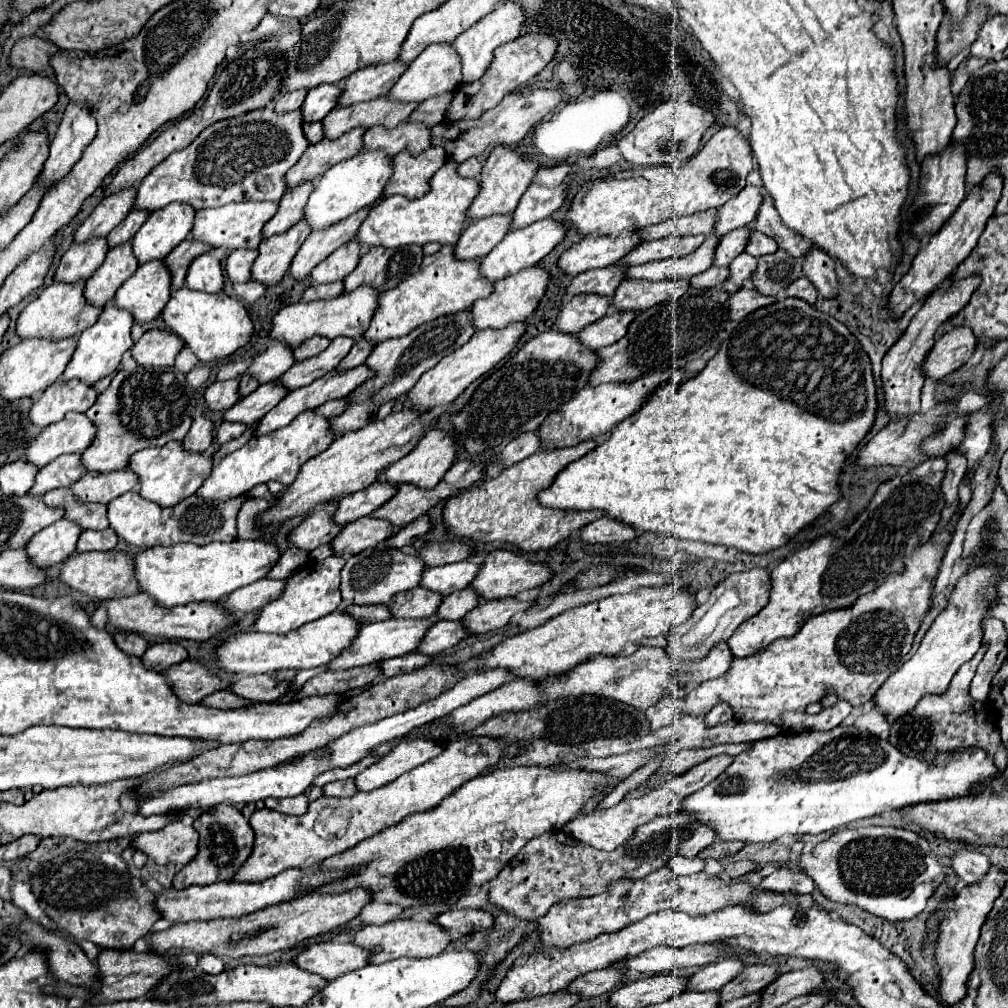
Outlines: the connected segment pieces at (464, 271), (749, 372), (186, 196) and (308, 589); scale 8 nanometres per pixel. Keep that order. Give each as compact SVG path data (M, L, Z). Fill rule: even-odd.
M442 246L436 254L424 256L416 274L400 282L396 288L380 294L380 310L374 314L364 338L378 344L388 338L406 336L424 322L470 308L478 298L492 294L492 288L494 284L480 276L480 260L456 260L454 246Z
M784 298L772 306L752 312L744 320L746 320L744 324L752 324L752 326L736 328L732 332L732 338L718 348L716 356L708 362L708 366L698 376L686 380L678 388L674 388L672 382L666 382L662 388L658 388L654 396L650 396L650 400L646 400L646 404L634 416L630 416L628 420L620 422L614 428L608 440L598 444L590 454L566 466L558 474L558 478L552 482L552 488L540 492L538 500L544 506L562 508L562 510L600 508L608 516L624 524L630 524L642 532L650 530L650 532L672 534L674 538L680 538L680 540L722 544L728 548L736 548L740 552L750 552L750 554L766 554L786 546L800 530L804 530L816 518L824 516L828 508L840 500L840 472L846 466L848 456L854 454L856 446L872 430L876 420L878 400L876 400L876 384L874 384L870 358L864 352L862 344L856 340L856 336L852 336L852 332L842 322L838 322L836 318L816 310L814 306L798 298Z
M272 106L218 120L208 126L188 148L172 152L140 182L134 208L160 210L170 202L186 202L194 210L224 206L242 200L274 200L286 192L286 172L310 146L302 130L300 108L276 114Z
M330 556L322 562L308 562L304 564L294 576L290 576L286 580L286 590L282 594L282 598L270 602L268 606L264 606L260 610L260 616L254 624L256 630L260 632L272 632L272 634L288 634L296 628L300 628L302 624L308 624L312 620L318 620L326 614L332 614L340 602L340 570L344 566L344 558L340 556Z

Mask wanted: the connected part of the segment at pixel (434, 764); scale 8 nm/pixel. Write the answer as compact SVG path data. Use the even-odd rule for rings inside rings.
M460 738L456 742L450 742L440 756L412 768L410 772L398 776L374 792L356 792L356 796L350 798L322 796L310 802L308 814L304 816L286 816L270 808L256 810L250 816L250 826L256 834L254 850L234 880L256 882L268 880L288 868L316 868L326 858L340 854L358 842L382 832L384 828L398 824L406 816L432 810L464 782L492 768L500 756L514 756L516 752L520 752L518 746L506 746L506 742L500 738Z

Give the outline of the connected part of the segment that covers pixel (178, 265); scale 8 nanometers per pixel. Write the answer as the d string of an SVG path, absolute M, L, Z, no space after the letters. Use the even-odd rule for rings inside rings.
M182 240L180 246L176 246L168 256L166 264L172 270L172 288L182 288L184 286L184 276L188 272L188 266L192 264L194 256L200 256L212 248L204 248L204 244L196 244L196 240Z

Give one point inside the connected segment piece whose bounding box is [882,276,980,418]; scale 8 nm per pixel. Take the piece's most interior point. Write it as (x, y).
(902, 378)

